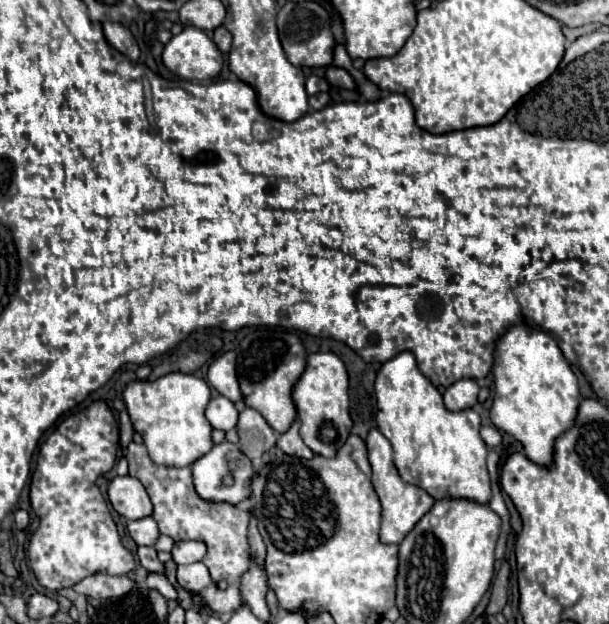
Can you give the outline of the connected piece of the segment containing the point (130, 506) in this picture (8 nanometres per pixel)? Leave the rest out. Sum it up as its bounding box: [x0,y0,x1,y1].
[108,475,152,519]

